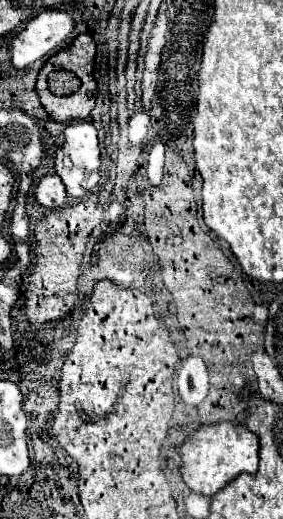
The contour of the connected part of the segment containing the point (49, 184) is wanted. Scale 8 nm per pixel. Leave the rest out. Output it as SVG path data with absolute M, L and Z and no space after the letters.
M57 174L53 176L45 176L39 184L37 184L37 202L49 210L55 208L63 208L67 204L67 192L65 192L65 184L61 182L61 178Z

